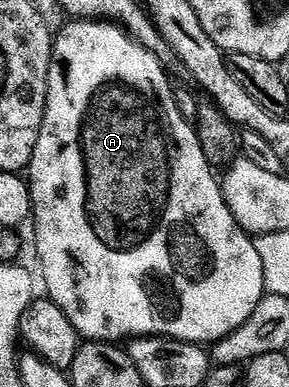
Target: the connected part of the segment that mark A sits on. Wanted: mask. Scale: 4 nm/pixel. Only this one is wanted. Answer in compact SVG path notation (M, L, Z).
M70 22L70 23L67 23L67 24L66 24L66 25L65 25L65 27L64 27L64 28L63 28L63 30L62 30L62 31L61 31L61 33L60 33L60 35L59 35L59 36L58 36L58 37L57 37L57 39L55 39L55 41L54 41L54 53L53 53L53 54L52 54L52 58L51 58L51 59L50 59L50 73L49 73L49 74L48 74L48 94L47 94L47 95L46 95L46 113L45 113L45 114L44 114L44 122L43 122L43 123L42 123L42 129L41 129L41 130L40 130L40 138L39 138L39 139L38 139L38 141L37 141L37 142L36 142L36 150L35 150L35 151L34 151L34 156L33 156L33 157L32 157L32 159L31 159L31 160L30 160L30 167L29 167L29 169L28 169L28 183L29 183L29 186L30 186L30 199L31 199L31 201L32 201L32 225L33 225L33 224L34 224L34 240L35 240L35 242L36 242L36 243L38 243L38 256L39 256L39 258L40 258L40 259L42 259L42 276L41 276L41 272L40 272L40 280L41 280L41 283L42 283L42 280L43 280L43 282L44 282L44 283L46 283L46 292L45 292L45 295L46 295L46 296L47 296L47 297L49 297L49 299L51 299L51 300L53 300L53 301L54 301L54 304L55 304L55 305L56 305L56 306L60 306L60 310L64 310L64 314L65 314L65 315L66 315L66 317L68 317L68 319L70 319L70 321L71 321L71 322L72 322L72 326L73 326L73 327L74 327L74 329L76 329L76 331L77 331L77 332L78 332L78 335L79 335L79 337L82 337L82 338L85 338L85 339L86 339L86 340L87 340L87 341L90 341L90 342L126 342L126 341L129 341L129 340L130 340L130 339L131 339L131 338L169 338L169 339L172 339L172 340L187 340L187 341L188 341L188 342L189 342L189 343L190 343L190 344L200 344L200 345L203 345L203 346L210 346L210 345L213 345L213 344L214 344L214 343L215 343L215 342L217 342L217 341L220 341L220 340L222 340L222 339L223 339L223 338L225 338L225 337L226 337L226 336L230 336L230 335L232 335L232 333L233 333L233 332L234 332L234 331L235 331L235 330L237 330L237 328L238 328L238 327L240 327L240 326L244 326L244 324L245 324L245 323L246 323L246 322L248 322L248 318L251 318L251 316L252 316L252 312L253 312L253 310L254 310L254 309L256 309L256 306L257 306L257 305L258 305L258 304L259 304L259 302L261 302L261 300L262 300L262 298L263 298L263 295L264 295L264 293L265 293L265 292L266 292L266 283L265 283L265 282L264 282L264 266L263 266L263 265L262 265L262 263L261 263L261 262L260 262L260 254L259 254L259 253L258 253L258 251L257 251L257 250L256 250L256 246L255 246L255 245L254 245L254 240L253 240L253 239L252 239L252 236L251 236L251 235L250 235L250 234L249 234L249 232L246 232L246 231L245 231L245 230L244 230L244 229L242 229L242 228L241 228L241 226L240 226L240 225L238 225L238 224L237 224L237 220L236 220L236 218L234 218L234 217L233 217L233 214L231 214L231 212L230 212L230 210L229 210L229 208L228 208L228 206L227 206L227 205L226 205L226 202L225 202L225 198L224 198L224 196L223 196L223 194L222 194L222 186L221 186L221 183L220 183L220 180L219 180L219 177L218 177L218 176L216 176L216 177L214 177L214 174L216 174L216 172L215 172L215 169L214 169L214 168L213 168L213 167L211 167L211 164L210 164L210 162L209 162L209 160L208 160L208 158L206 158L206 157L205 157L205 154L204 154L204 150L202 150L202 149L201 149L201 144L200 144L200 138L199 138L199 137L198 137L198 133L197 133L197 131L196 131L196 128L195 128L195 125L194 125L194 124L193 124L193 123L191 123L191 121L189 121L189 120L186 120L186 119L185 119L185 118L184 118L184 114L180 114L180 110L179 110L179 109L178 109L178 107L177 107L177 106L176 106L176 102L175 102L175 101L174 101L174 88L173 88L173 87L172 87L172 83L171 83L171 84L170 84L170 80L169 80L169 78L168 78L168 77L166 77L166 72L165 72L165 70L164 70L164 69L162 69L162 68L165 68L165 67L164 67L164 66L163 66L163 63L162 63L162 62L161 62L161 61L158 61L158 59L157 59L157 58L155 58L155 56L153 56L153 55L152 55L152 54L151 54L151 52L150 52L150 51L148 51L148 50L147 50L147 48L145 48L145 47L143 47L143 45L142 45L142 44L140 44L140 43L138 43L138 41L136 41L136 40L132 40L132 39L130 39L130 37L129 37L129 36L127 36L127 35L126 35L126 33L125 33L125 31L123 31L123 29L121 29L121 28L119 28L119 27L117 27L117 26L115 26L115 25L113 25L113 24L111 24L111 23L109 23L109 22Z

